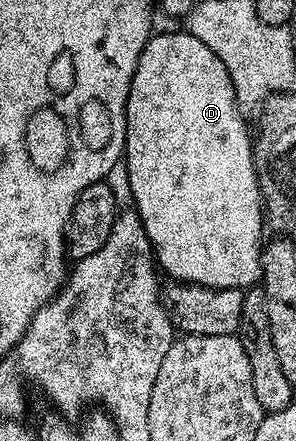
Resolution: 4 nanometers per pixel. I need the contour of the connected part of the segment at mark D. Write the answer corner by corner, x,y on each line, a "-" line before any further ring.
185,31
179,33
155,32
149,43
144,47
140,59
136,63
136,71
132,75
132,83
128,91
126,104
126,151
124,154
124,169
126,165
126,181
130,184
130,193
134,196
133,208
144,223
144,231
154,248
154,259
157,268
167,278
184,281
187,285
203,285
209,289
240,289
245,290
259,280
262,271
262,247
264,236
264,210
262,207
262,192
254,170
254,146
251,130
246,130
244,110
236,99
236,91
232,87
232,79
228,75
228,67
196,39
196,35

